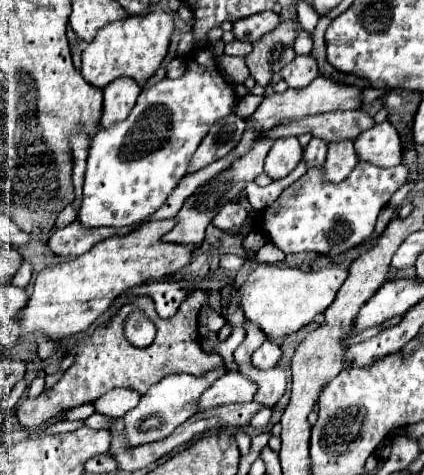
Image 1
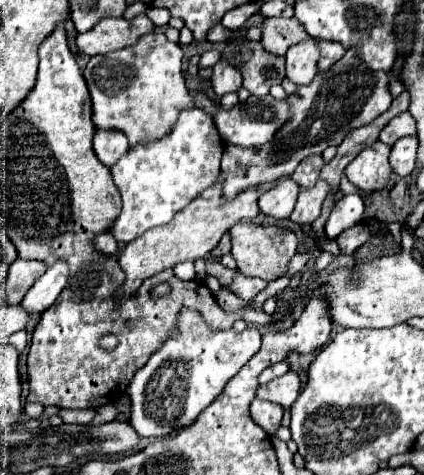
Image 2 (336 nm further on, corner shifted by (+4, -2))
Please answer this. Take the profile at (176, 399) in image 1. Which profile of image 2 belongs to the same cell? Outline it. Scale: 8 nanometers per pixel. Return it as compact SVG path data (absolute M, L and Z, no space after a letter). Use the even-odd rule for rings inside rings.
M184 307L180 313L178 331L148 359L148 363L132 377L128 385L128 395L132 399L130 425L136 429L140 437L164 439L174 429L194 423L200 411L206 409L218 397L224 385L258 353L258 349L260 349L260 333L256 329L246 329L242 333L236 333L234 329L210 331L200 319L200 315L196 315L196 311Z

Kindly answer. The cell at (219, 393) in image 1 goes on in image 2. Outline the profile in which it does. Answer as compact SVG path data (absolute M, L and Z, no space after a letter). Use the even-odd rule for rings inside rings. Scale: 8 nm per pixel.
M288 371L286 375L272 379L266 385L258 385L258 389L256 389L258 399L266 399L266 401L278 403L282 407L292 407L298 393L300 393L300 377L294 371Z

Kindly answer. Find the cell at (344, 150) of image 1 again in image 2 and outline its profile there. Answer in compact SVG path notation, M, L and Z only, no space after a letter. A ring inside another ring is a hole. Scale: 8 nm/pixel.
M318 179L312 189L302 189L290 219L298 225L314 223L314 219L318 219L328 195L332 195L332 187L324 179Z

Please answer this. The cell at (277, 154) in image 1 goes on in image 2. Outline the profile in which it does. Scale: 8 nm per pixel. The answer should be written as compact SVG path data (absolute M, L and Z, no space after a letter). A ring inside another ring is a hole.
M290 177L276 181L276 185L258 199L260 211L274 219L288 219L292 213L292 207L296 205L298 191L300 191L298 183Z

